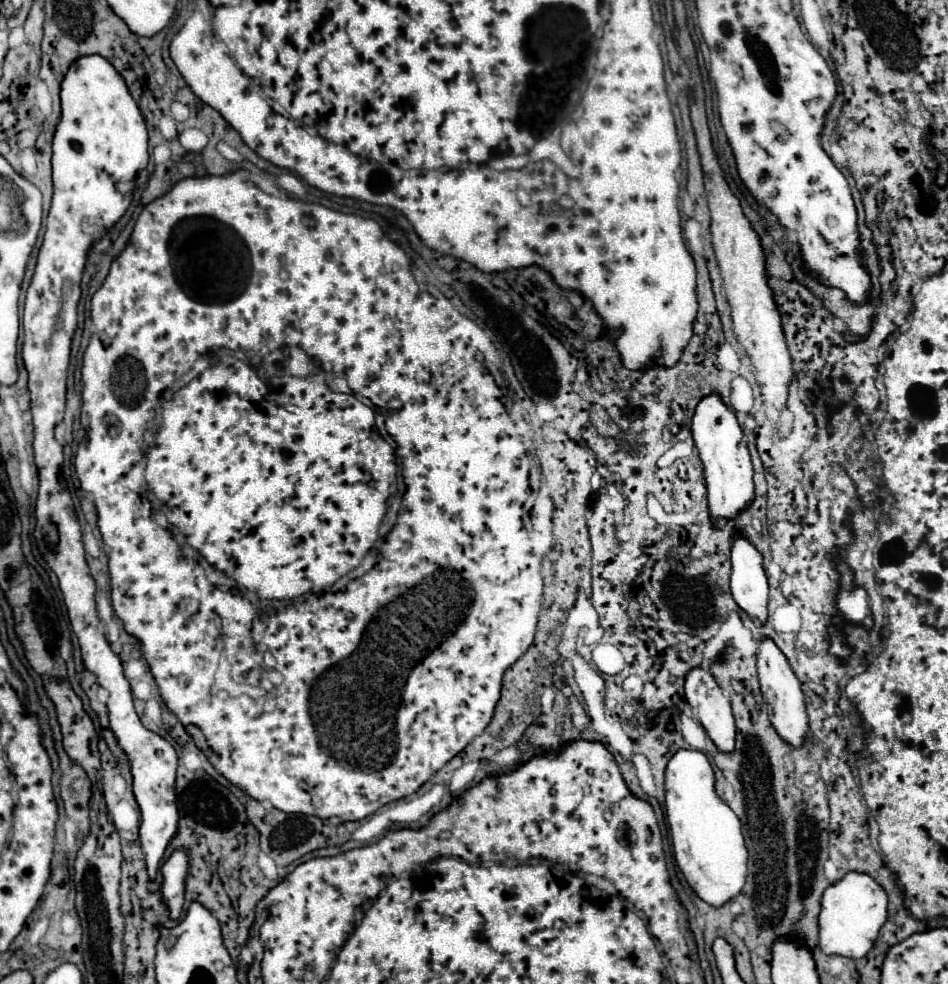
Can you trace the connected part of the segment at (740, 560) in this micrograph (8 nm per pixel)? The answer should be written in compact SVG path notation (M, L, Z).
M740 531L734 535L732 545L732 577L730 591L736 605L752 619L766 623L768 617L768 581L762 569L762 555L744 539Z

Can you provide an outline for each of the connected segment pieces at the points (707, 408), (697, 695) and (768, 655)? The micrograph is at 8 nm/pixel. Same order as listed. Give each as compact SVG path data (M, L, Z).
M718 395L704 397L692 417L692 437L704 465L704 479L708 487L706 499L712 523L718 525L722 517L736 519L754 501L754 469L748 447L744 443L744 433L736 421L734 411L726 407Z
M692 669L686 677L686 701L696 711L698 721L714 741L718 751L734 751L736 725L730 701L724 697L716 679L706 669Z
M772 639L760 641L758 675L760 675L760 689L762 689L766 709L768 709L768 717L770 717L770 723L774 725L776 733L792 747L802 747L808 737L808 715L806 715L806 707L804 707L804 695L800 689L800 681L796 679L784 653L772 643Z

